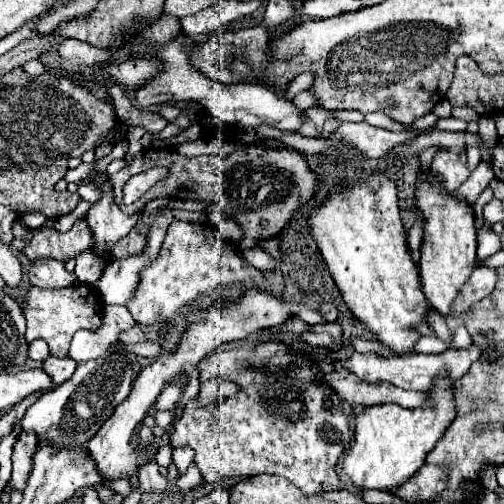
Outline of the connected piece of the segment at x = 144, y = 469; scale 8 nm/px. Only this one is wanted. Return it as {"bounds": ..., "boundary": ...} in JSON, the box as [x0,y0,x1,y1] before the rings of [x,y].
{"bounds":[138,461,178,493],"boundary":[[[148,461],[140,467],[138,475],[140,475],[140,489],[144,493],[162,493],[168,487],[168,481],[178,477],[178,469],[174,467],[174,463],[170,463],[168,475],[160,475],[158,465],[154,461]]]}

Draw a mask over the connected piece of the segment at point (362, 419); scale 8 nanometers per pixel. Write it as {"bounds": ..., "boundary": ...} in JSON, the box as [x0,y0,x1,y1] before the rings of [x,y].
{"bounds":[342,373,456,489],"boundary":[[[440,373],[432,389],[426,391],[426,407],[402,409],[400,405],[384,403],[364,407],[364,411],[356,415],[354,443],[342,459],[342,469],[350,475],[356,489],[394,489],[424,465],[426,455],[456,417],[454,391],[450,385],[450,379]]]}

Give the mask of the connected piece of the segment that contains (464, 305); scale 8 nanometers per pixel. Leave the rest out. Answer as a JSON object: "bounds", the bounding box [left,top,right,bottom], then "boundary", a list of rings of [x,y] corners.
{"bounds":[452,267,496,319],"boundary":[[[476,267],[468,279],[468,283],[462,287],[462,291],[458,293],[456,301],[454,301],[454,307],[452,307],[452,319],[458,319],[468,307],[472,307],[476,301],[484,299],[492,289],[494,289],[494,283],[496,283],[496,273],[494,269],[490,267]]]}

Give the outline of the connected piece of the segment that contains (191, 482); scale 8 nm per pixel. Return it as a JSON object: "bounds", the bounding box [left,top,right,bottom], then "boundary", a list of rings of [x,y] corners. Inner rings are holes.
{"bounds":[176,463,202,492],"boundary":[[[190,463],[188,471],[178,477],[176,485],[181,491],[188,492],[196,488],[196,485],[200,485],[200,483],[202,483],[200,471],[198,471],[196,463]]]}

